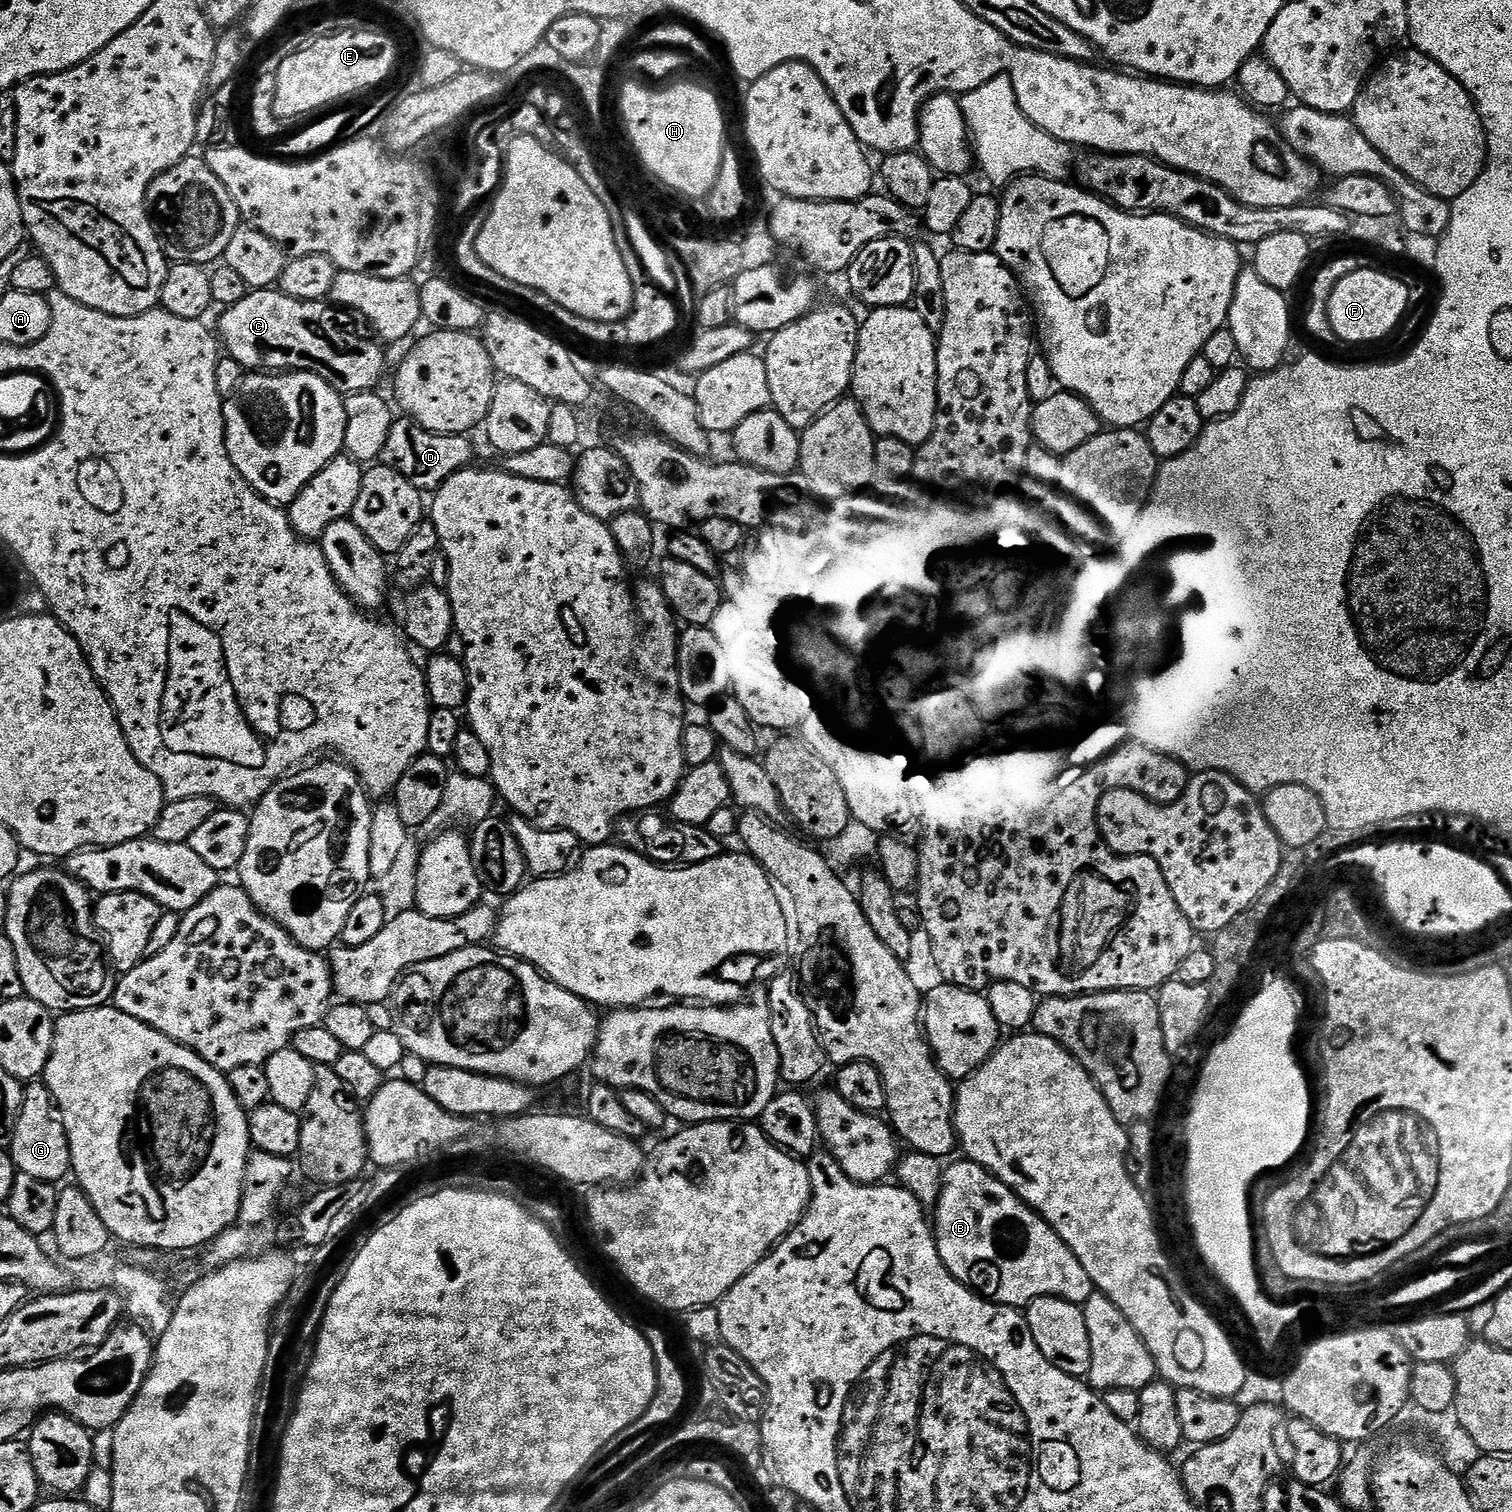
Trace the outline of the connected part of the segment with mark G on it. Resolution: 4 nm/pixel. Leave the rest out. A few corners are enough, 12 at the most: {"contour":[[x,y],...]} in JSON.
{"contour":[[43,1082],[25,1087],[12,1131],[16,1171],[72,1172],[66,1126]]}

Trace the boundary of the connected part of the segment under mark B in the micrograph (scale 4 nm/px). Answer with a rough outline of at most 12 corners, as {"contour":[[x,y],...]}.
{"contour":[[974,1161],[945,1167],[936,1245],[955,1280],[1024,1310],[1090,1274]]}

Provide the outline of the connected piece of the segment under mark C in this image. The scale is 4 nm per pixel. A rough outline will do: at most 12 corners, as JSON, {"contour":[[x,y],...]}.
{"contour":[[252,290],[219,313],[245,370],[313,372],[341,394],[373,391],[375,339],[324,300]]}

